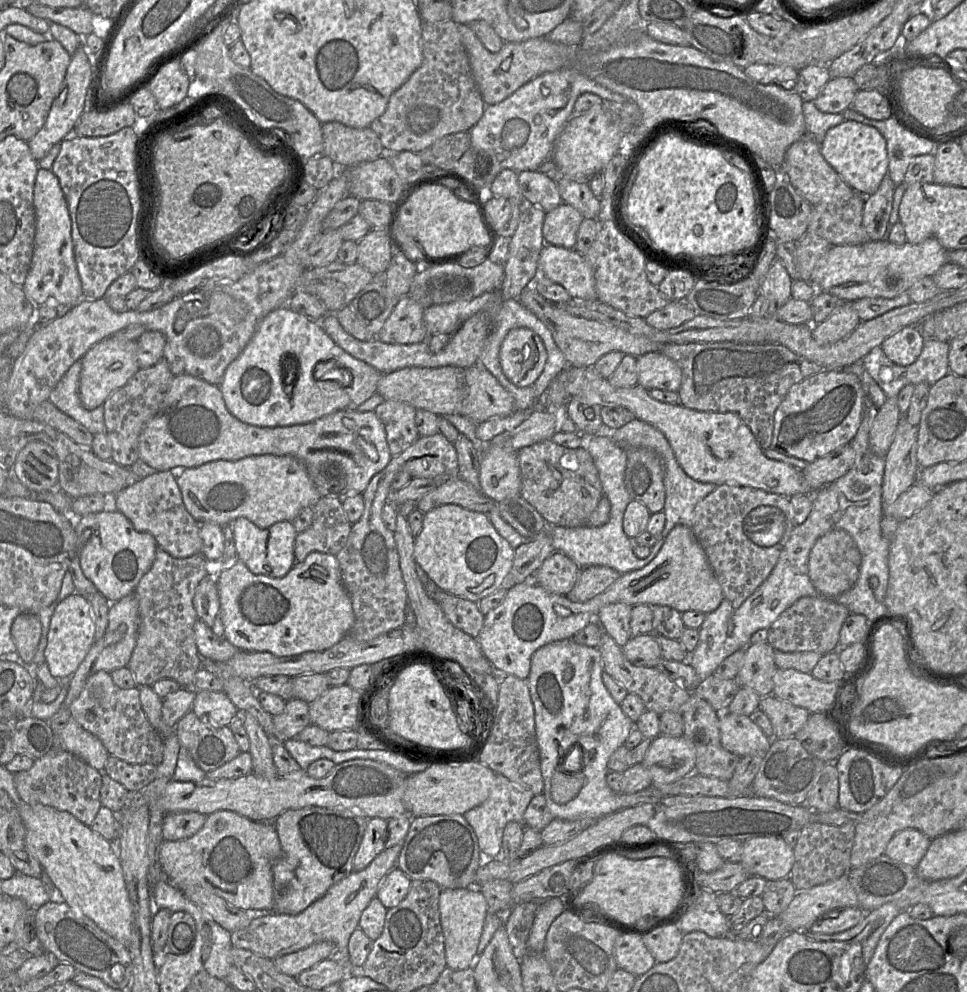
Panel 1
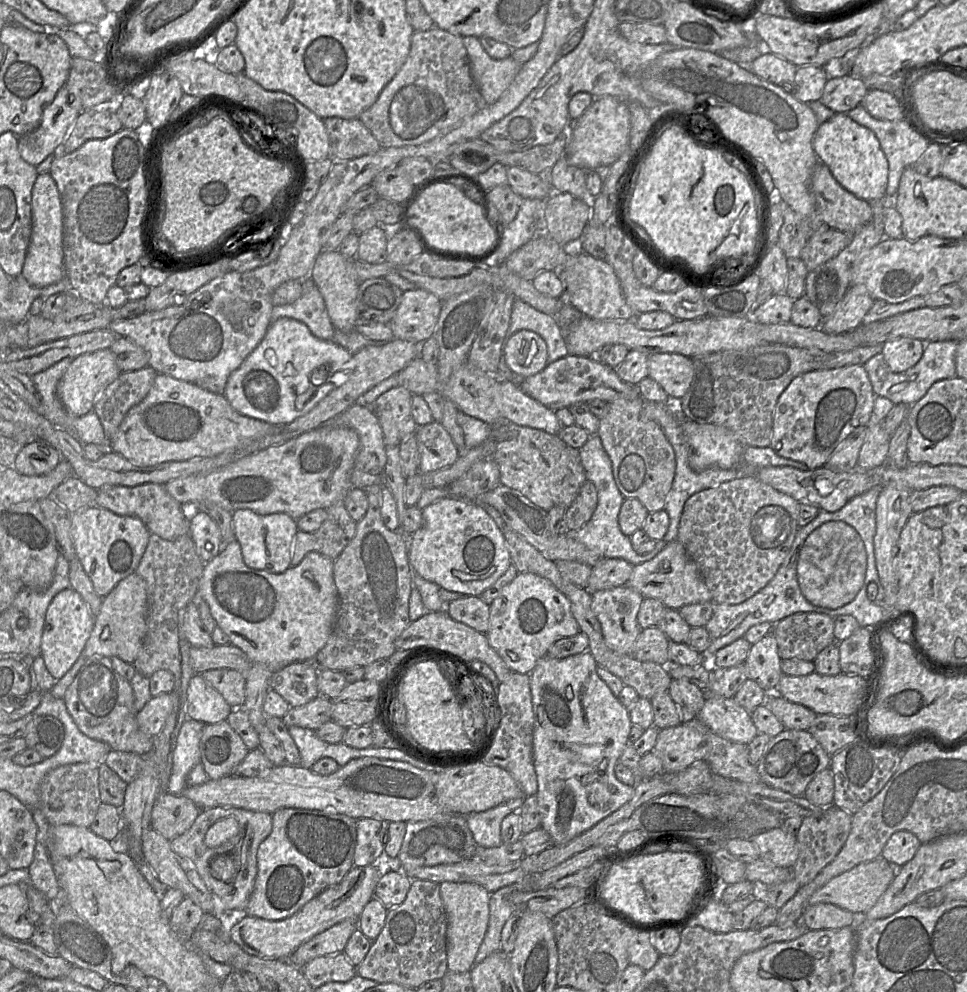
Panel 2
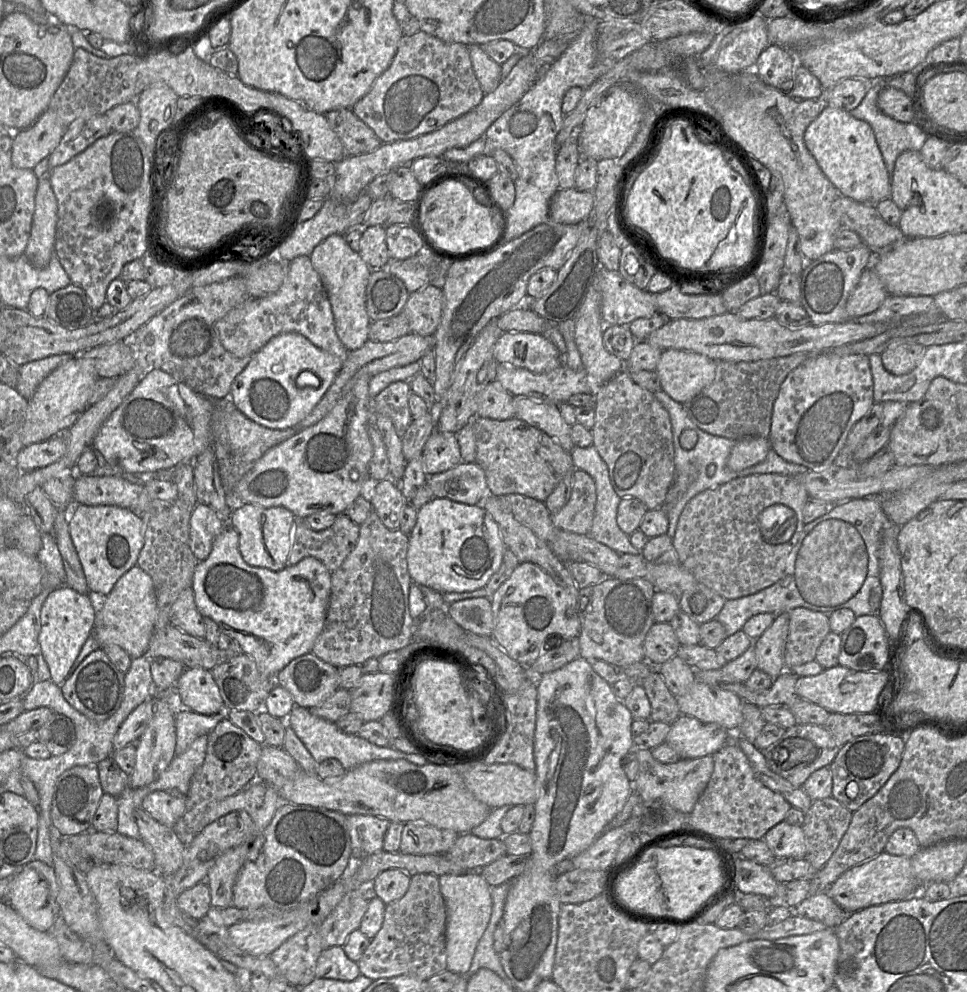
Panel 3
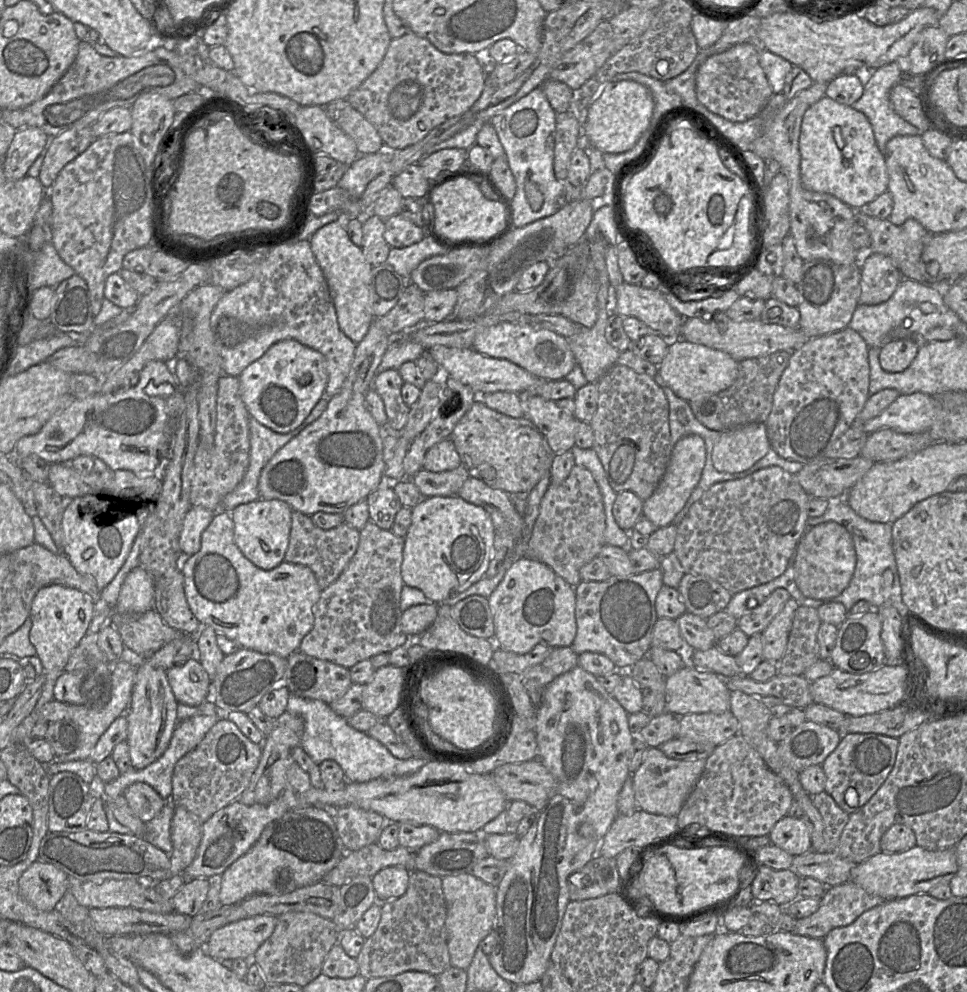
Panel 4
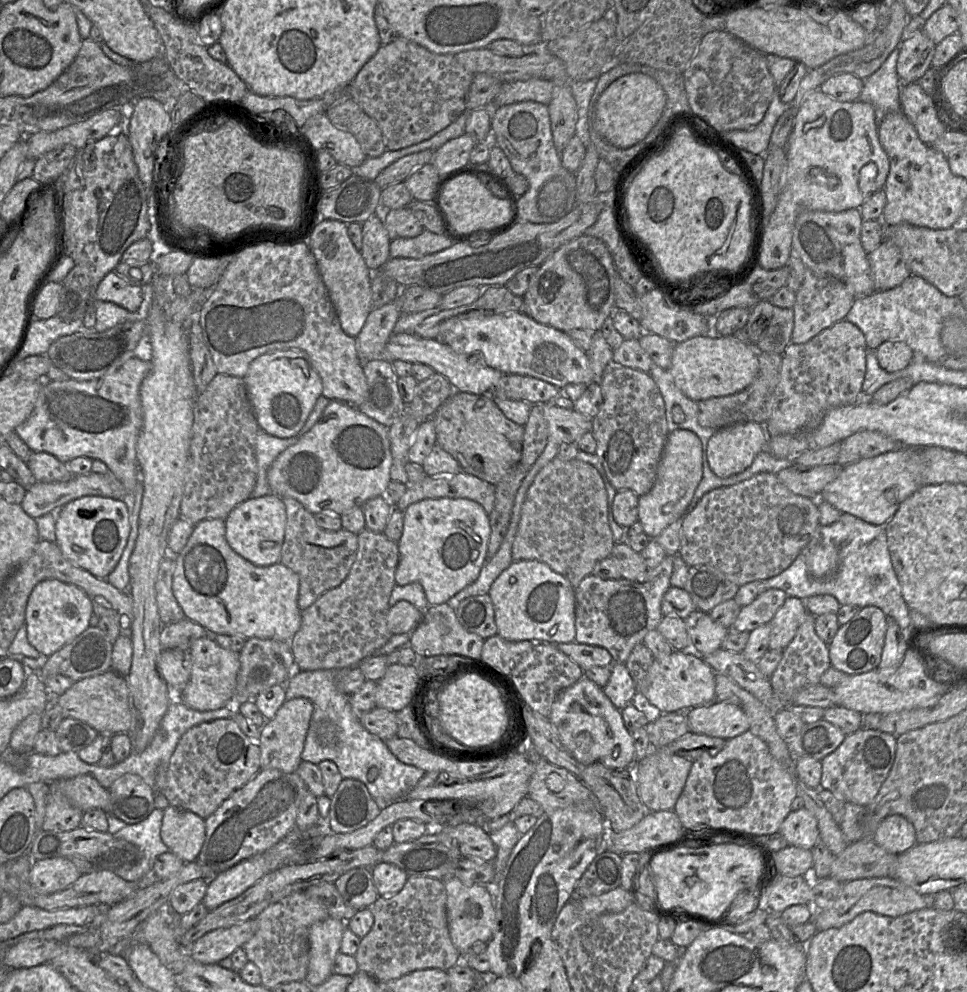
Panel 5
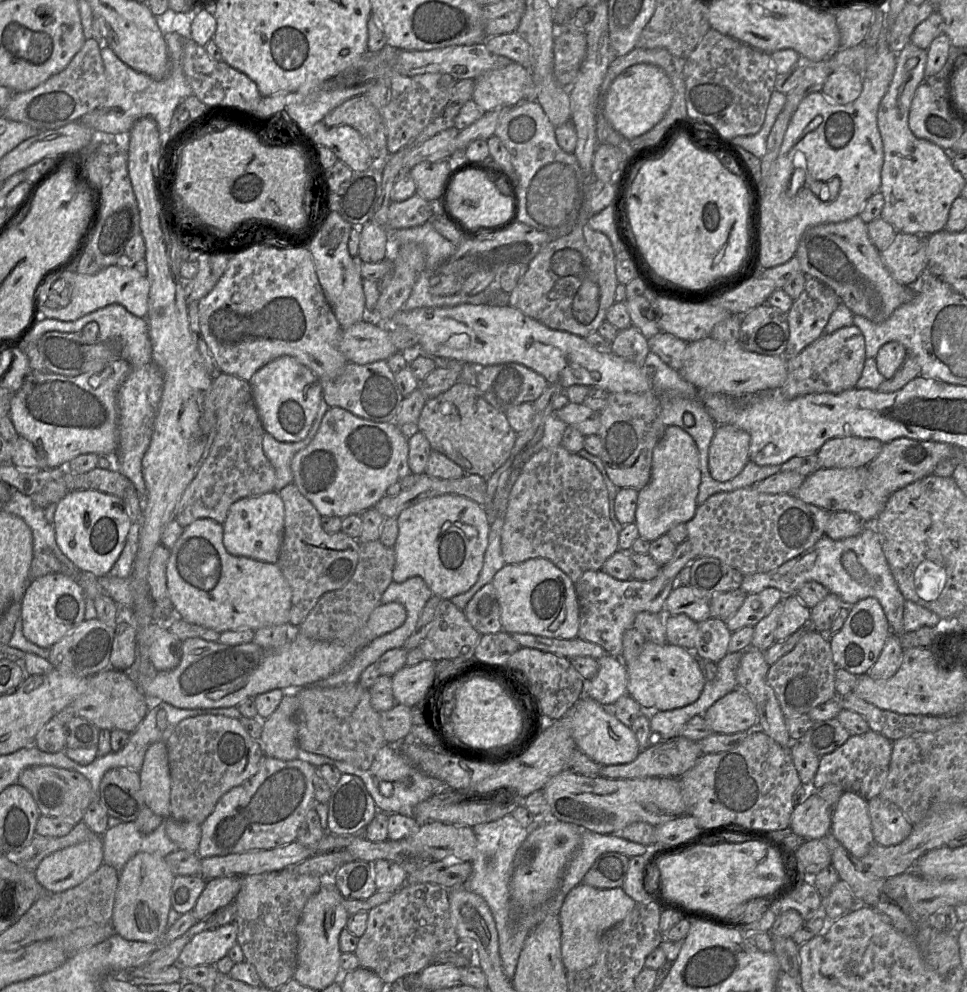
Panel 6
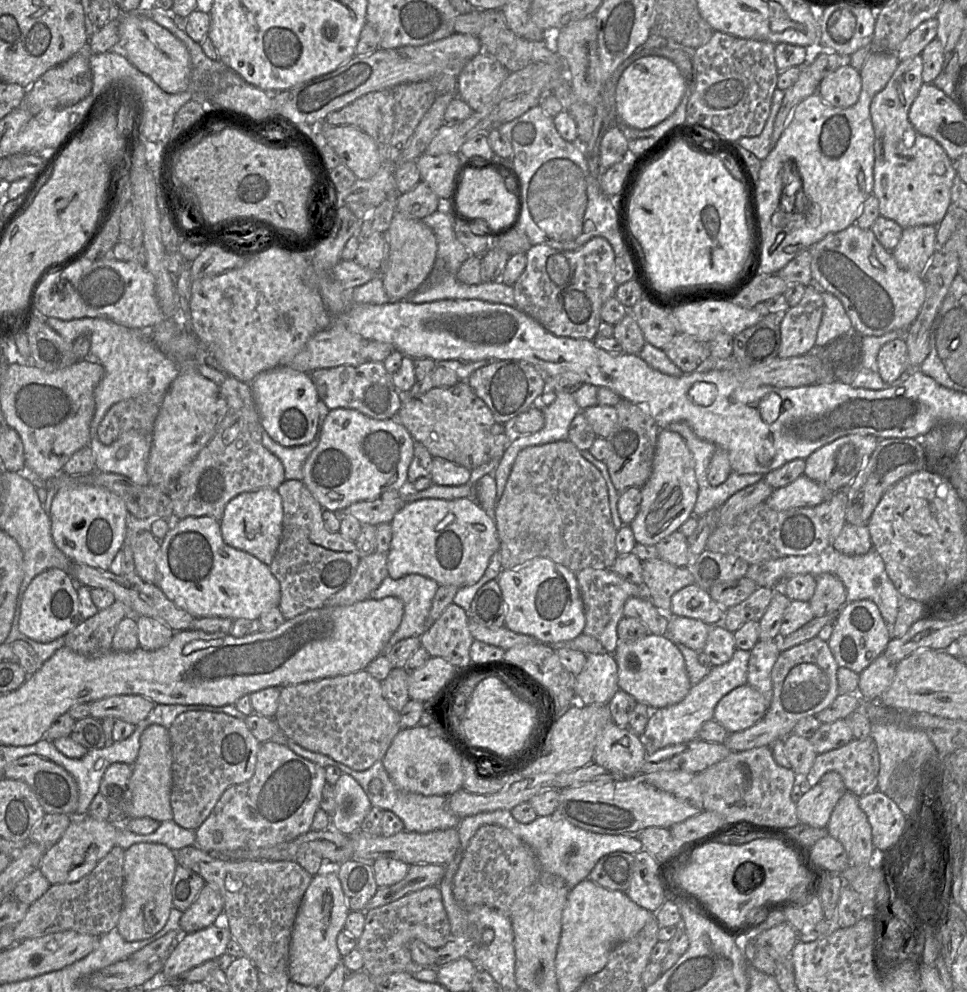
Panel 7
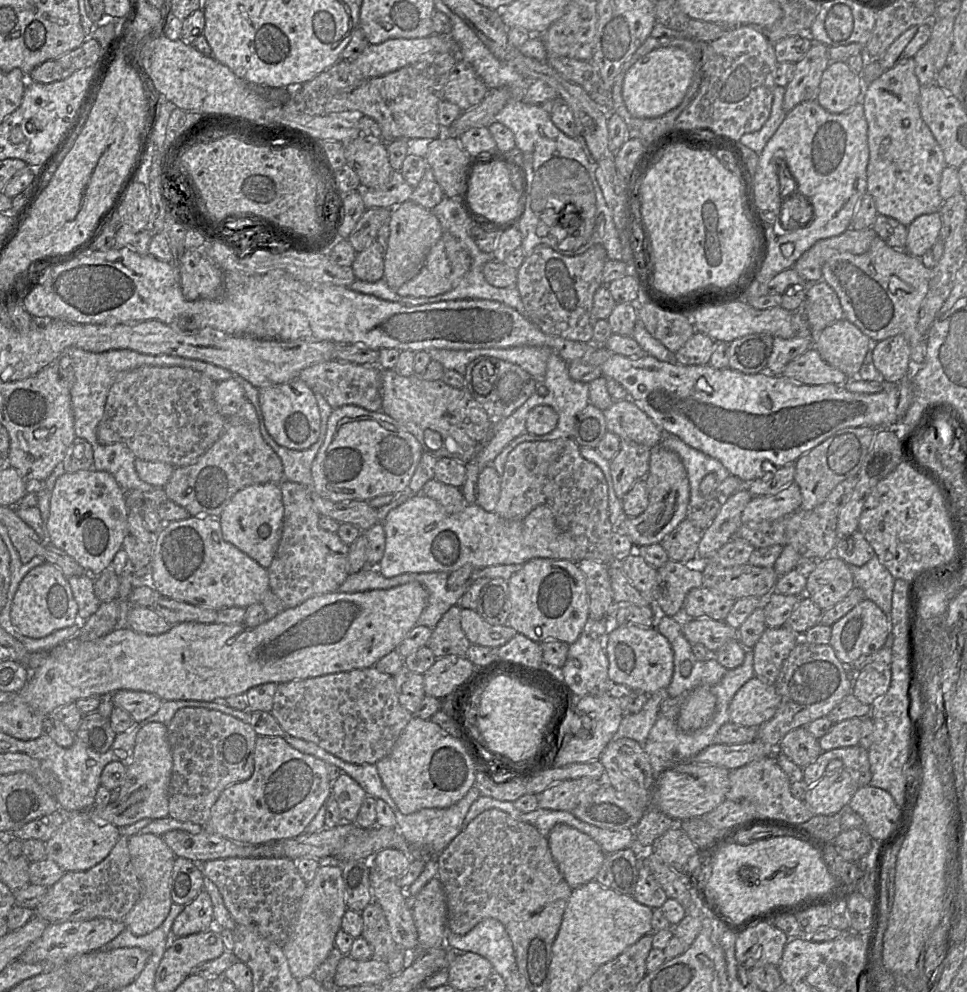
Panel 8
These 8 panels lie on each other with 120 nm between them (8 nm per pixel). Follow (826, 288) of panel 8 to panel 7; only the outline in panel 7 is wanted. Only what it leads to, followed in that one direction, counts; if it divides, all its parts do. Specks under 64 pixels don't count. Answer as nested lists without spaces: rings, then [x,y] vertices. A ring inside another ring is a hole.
[[[827,291],[822,292],[822,298],[824,308],[815,340],[816,347],[824,346],[835,338],[854,331],[842,302]]]

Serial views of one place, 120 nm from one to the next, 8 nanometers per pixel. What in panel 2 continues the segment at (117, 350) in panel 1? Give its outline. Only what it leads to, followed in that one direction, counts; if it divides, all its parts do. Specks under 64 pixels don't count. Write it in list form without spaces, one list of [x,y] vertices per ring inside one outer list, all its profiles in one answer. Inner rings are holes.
[[[110,349],[84,353],[72,359],[66,372],[57,384],[56,394],[64,408],[75,416],[83,416],[94,408],[101,392],[121,374],[115,355]]]

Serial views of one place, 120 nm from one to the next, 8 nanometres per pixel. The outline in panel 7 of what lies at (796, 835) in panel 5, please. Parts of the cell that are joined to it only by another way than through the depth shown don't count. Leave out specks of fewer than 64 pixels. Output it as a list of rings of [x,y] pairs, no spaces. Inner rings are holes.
[[[817,783],[796,802],[799,822],[816,828],[826,827],[834,807],[845,792],[845,787]]]

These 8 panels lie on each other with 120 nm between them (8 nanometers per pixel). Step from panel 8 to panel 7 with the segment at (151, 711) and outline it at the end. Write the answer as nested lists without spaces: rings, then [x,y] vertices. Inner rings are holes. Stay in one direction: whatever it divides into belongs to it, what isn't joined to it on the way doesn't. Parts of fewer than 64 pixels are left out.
[[[122,694],[89,702],[89,712],[98,720],[113,717],[137,725],[148,716],[154,705],[152,700],[142,695]]]

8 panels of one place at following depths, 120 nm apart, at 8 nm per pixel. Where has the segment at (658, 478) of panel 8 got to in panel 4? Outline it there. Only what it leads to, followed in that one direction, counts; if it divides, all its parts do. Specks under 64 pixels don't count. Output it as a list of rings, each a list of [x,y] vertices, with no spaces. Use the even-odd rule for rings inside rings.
[[[695,434],[682,437],[672,448],[670,461],[658,487],[648,499],[643,501],[642,515],[657,528],[671,524],[698,485],[705,461],[706,447],[703,438]]]

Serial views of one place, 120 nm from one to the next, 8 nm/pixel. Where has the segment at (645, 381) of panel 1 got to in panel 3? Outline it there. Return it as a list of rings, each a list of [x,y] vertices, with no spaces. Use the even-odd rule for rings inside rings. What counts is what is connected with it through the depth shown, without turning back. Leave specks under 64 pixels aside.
[[[668,349],[662,351],[655,372],[659,377],[661,388],[673,400],[683,404],[713,381],[715,369],[716,362],[706,356],[689,351]]]

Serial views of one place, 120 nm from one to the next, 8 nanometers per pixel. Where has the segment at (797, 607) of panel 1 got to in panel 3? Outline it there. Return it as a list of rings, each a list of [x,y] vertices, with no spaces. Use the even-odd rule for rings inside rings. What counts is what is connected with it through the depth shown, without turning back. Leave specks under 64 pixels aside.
[[[804,607],[789,611],[789,618],[784,664],[793,668],[816,659],[817,650],[831,629],[827,614]]]

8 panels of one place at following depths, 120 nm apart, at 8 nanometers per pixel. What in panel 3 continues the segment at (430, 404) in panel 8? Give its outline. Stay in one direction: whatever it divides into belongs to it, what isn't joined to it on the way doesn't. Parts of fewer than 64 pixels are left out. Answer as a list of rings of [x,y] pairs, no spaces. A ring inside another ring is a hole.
[[[474,417],[473,432],[476,443],[475,463],[483,469],[488,493],[493,496],[520,494],[545,502],[563,477],[575,470],[570,452],[565,451],[545,432],[516,417],[508,420]]]

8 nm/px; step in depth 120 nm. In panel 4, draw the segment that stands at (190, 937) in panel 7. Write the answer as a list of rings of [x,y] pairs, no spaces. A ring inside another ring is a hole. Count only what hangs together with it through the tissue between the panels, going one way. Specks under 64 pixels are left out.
[[[256,915],[240,919],[216,929],[200,947],[210,957],[216,960],[236,958],[252,959],[261,944],[273,933],[277,916]]]

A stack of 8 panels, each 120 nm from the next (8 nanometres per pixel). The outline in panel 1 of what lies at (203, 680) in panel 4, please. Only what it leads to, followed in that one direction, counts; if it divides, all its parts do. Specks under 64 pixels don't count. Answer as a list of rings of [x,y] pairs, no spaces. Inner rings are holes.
[[[196,690],[191,711],[203,722],[229,726],[238,709],[224,691]]]

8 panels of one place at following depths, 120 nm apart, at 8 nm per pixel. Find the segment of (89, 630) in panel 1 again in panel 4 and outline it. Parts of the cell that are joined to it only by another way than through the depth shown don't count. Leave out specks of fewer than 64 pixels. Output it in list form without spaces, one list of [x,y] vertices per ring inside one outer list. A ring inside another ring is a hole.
[[[58,584],[46,585],[35,594],[29,615],[32,621],[29,640],[35,647],[36,655],[42,663],[42,674],[45,676],[45,682],[33,710],[14,730],[13,743],[26,745],[28,748],[29,743],[33,739],[32,729],[38,721],[39,710],[44,704],[54,699],[53,688],[55,682],[64,672],[70,653],[86,634],[93,616],[94,604],[89,595],[78,589]]]

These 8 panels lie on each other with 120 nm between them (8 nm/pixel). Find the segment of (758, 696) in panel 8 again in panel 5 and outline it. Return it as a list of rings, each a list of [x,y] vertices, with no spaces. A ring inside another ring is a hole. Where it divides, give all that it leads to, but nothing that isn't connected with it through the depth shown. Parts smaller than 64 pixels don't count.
[[[714,700],[686,711],[689,732],[732,739],[750,728],[745,712],[736,704]]]

